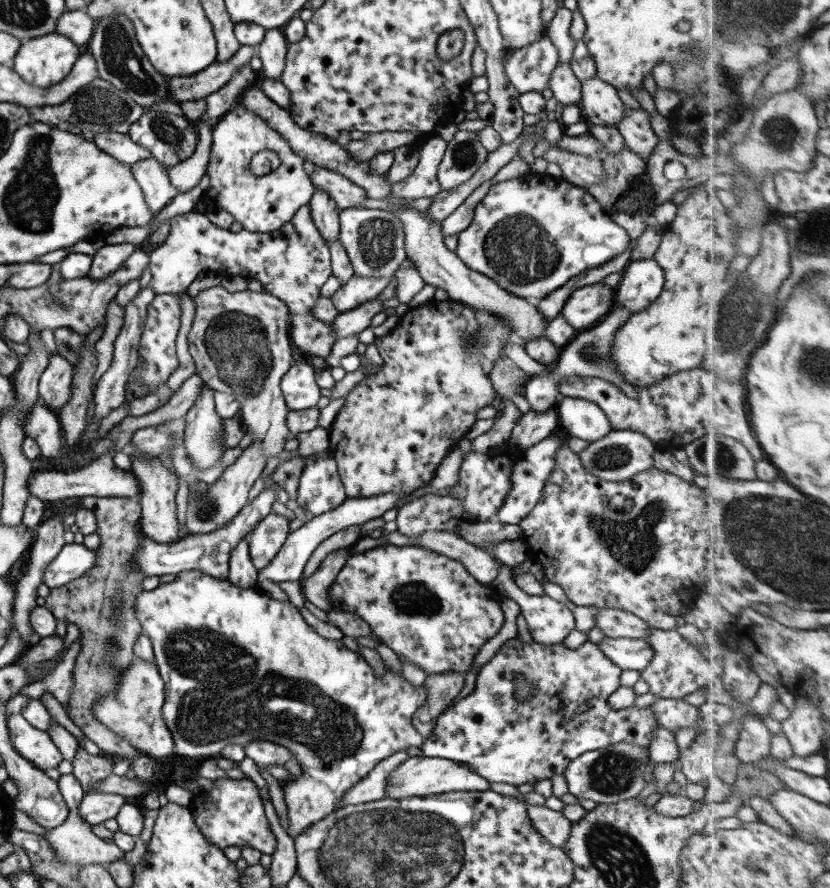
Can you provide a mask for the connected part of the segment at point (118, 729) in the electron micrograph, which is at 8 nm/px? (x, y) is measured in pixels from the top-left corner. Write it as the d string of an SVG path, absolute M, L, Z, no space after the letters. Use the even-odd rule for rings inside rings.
M135 656L119 676L119 683L118 690L112 696L104 696L96 702L93 709L95 717L146 756L158 760L174 754L174 739L162 716L165 682L155 663Z

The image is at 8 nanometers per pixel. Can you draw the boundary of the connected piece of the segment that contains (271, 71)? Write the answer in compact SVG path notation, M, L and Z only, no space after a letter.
M281 28L267 29L264 38L257 45L257 55L263 62L262 76L266 80L281 81L288 45Z

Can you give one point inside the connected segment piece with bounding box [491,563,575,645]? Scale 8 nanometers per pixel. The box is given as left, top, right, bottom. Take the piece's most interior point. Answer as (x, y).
(549, 622)

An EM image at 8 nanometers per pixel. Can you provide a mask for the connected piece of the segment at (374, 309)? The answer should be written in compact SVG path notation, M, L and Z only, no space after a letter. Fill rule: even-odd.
M379 295L376 299L365 302L354 310L339 313L331 324L335 338L348 338L348 336L358 335L365 328L371 327L372 317L383 311L383 299L383 296Z

